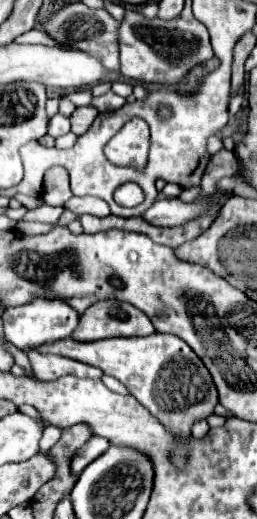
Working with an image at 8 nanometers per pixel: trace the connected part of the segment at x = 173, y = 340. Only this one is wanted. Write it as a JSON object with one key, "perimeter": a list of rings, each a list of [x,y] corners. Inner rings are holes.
{"perimeter":[[[152,333],[148,337],[100,339],[94,343],[78,343],[72,339],[56,341],[56,345],[48,345],[48,349],[38,351],[78,359],[80,363],[98,367],[106,375],[116,377],[176,439],[188,439],[192,425],[210,417],[214,407],[220,403],[210,371],[202,359],[176,335]]]}

